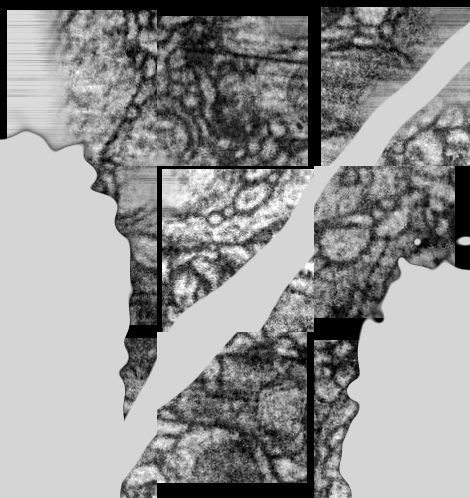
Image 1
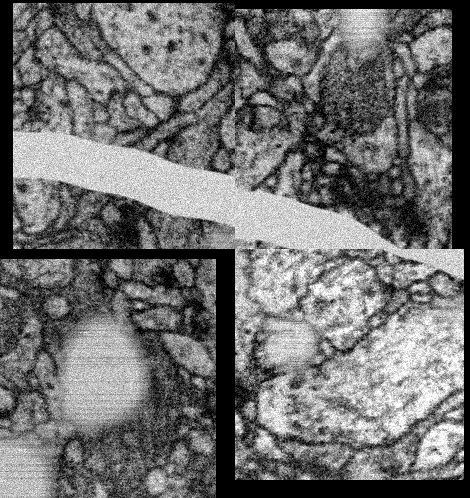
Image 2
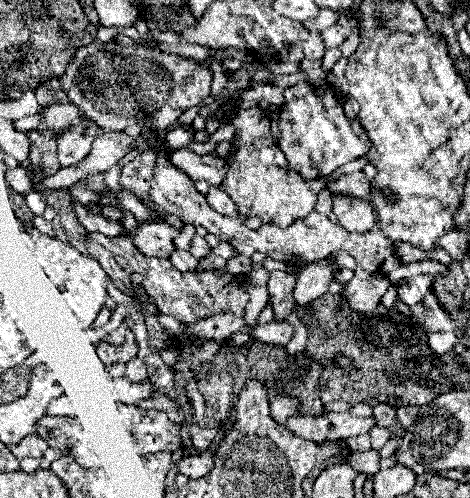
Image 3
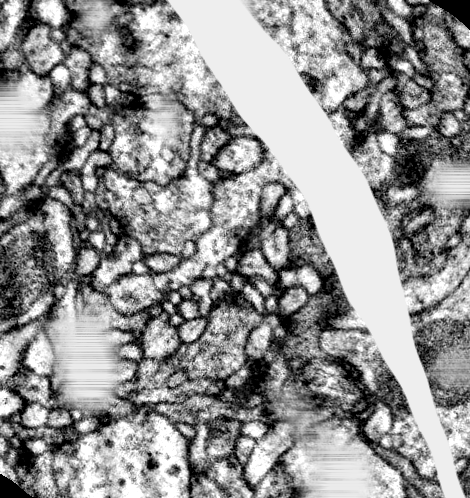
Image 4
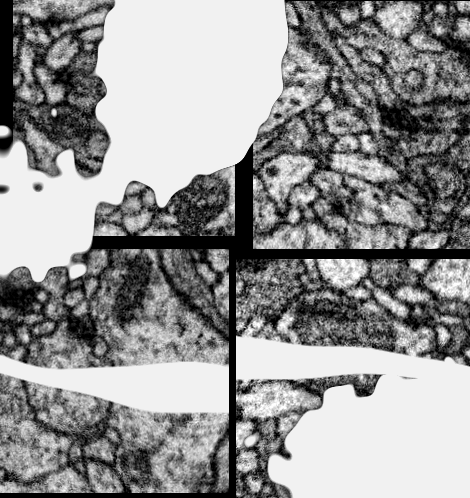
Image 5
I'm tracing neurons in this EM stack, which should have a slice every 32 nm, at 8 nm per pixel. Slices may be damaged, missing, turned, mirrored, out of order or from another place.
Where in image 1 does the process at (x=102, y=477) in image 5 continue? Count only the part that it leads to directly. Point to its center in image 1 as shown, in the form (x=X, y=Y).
(x=131, y=196)

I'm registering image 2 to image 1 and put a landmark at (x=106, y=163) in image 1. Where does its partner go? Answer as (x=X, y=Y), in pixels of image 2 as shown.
(x=334, y=354)

